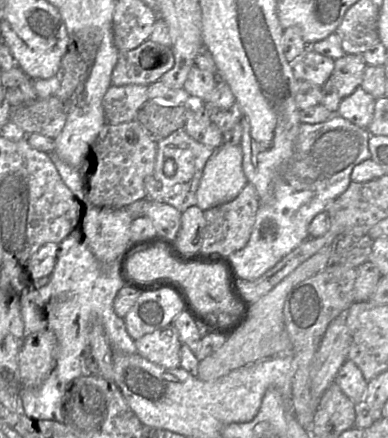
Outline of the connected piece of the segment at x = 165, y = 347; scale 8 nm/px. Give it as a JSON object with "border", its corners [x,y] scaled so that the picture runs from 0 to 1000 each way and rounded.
{"border":[[[446,737],[358,772],[348,790],[358,811],[402,833],[430,842],[464,838],[469,783]]]}

